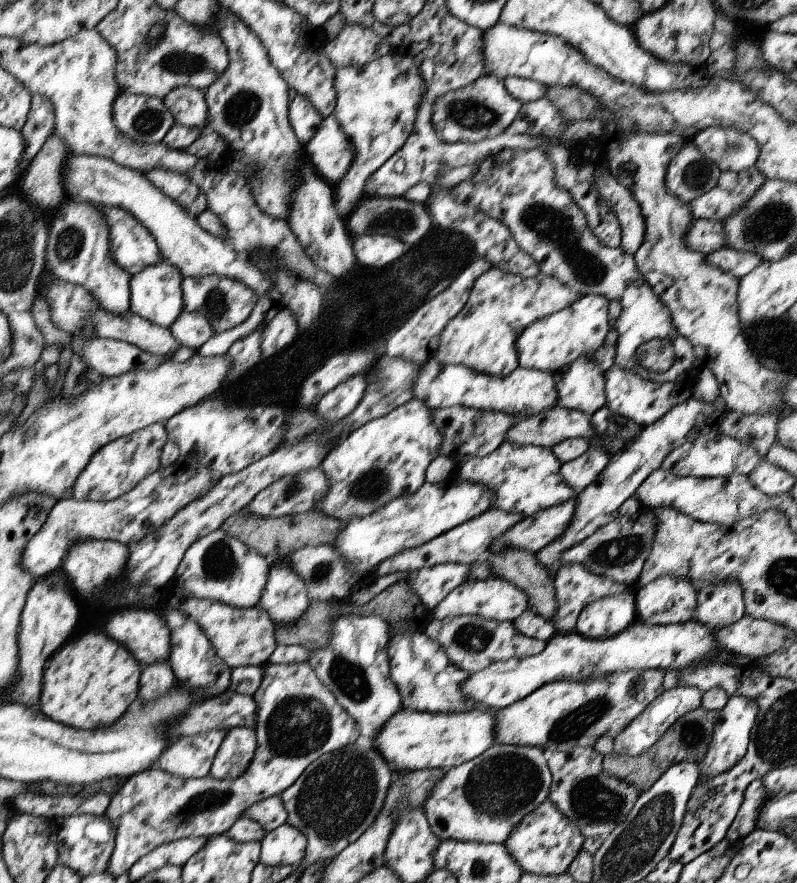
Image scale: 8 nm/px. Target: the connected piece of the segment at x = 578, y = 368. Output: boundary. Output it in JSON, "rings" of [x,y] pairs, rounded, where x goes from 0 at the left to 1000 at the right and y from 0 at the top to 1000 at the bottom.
{"rings":[[[728,404],[716,413],[705,416],[695,426],[701,448],[700,459],[726,464],[742,472],[753,461],[760,460],[758,419],[744,410],[743,405]]]}

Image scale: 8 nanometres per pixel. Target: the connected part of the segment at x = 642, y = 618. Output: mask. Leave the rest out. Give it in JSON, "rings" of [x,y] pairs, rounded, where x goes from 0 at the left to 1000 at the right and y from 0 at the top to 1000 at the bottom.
{"rings":[[[828,653],[797,668],[799,703],[812,708],[867,703],[875,682],[875,670],[861,653]]]}

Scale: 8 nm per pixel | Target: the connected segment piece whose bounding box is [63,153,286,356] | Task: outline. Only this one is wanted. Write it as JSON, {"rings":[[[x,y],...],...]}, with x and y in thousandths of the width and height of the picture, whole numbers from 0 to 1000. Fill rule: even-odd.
{"rings":[[[88,173],[79,195],[79,207],[83,224],[125,233],[146,232],[164,240],[192,267],[206,294],[226,306],[228,315],[279,311],[306,318],[306,322],[319,327],[324,340],[314,358],[299,370],[266,379],[246,396],[253,403],[285,401],[296,385],[306,383],[312,376],[320,375],[320,371],[331,371],[351,350],[359,349],[344,320],[311,294],[309,287],[297,287],[287,274],[281,274],[251,258],[245,246],[238,245],[220,227],[188,207],[181,196],[149,187],[133,178]]]}

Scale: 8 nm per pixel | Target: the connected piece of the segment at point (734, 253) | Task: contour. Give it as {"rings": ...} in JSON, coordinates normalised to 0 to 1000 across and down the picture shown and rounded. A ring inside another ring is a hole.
{"rings":[[[906,280],[892,289],[887,289],[886,292],[891,299],[905,304],[908,308],[917,308],[927,316],[942,309],[957,297],[952,285],[923,283],[916,280]]]}

